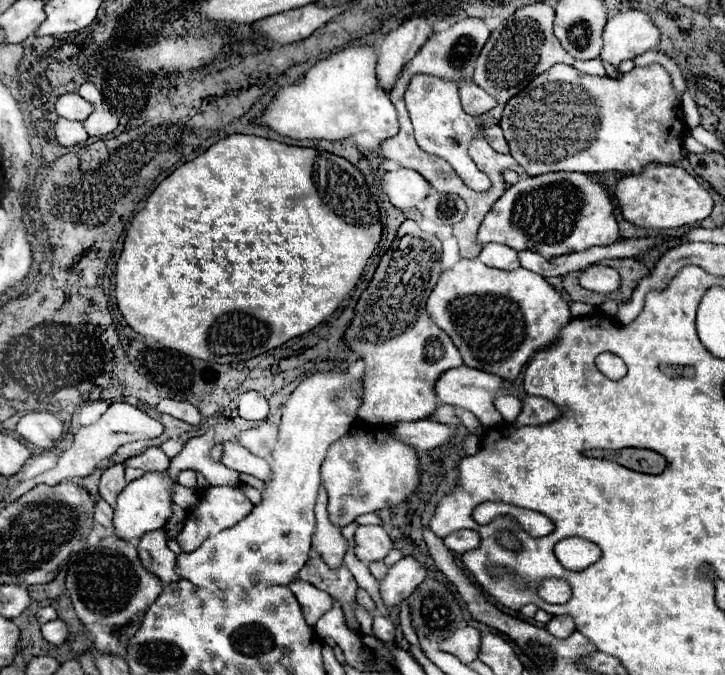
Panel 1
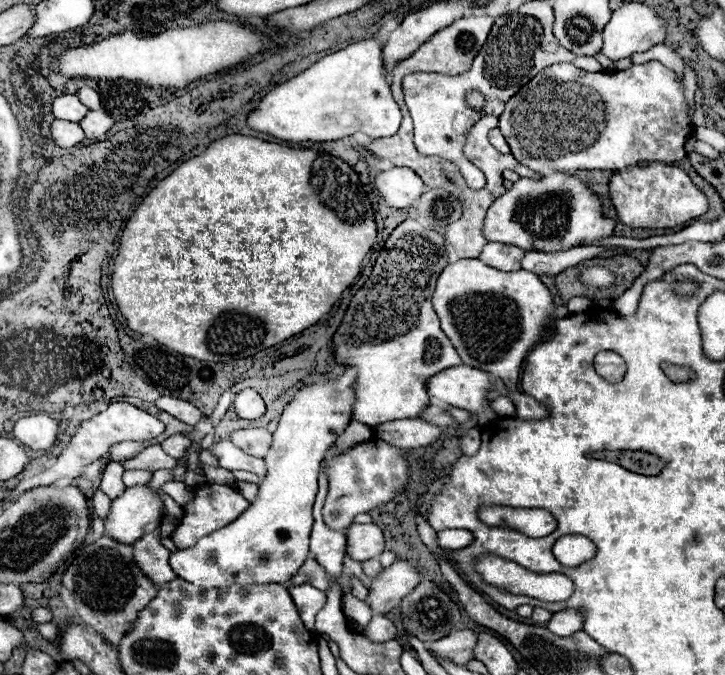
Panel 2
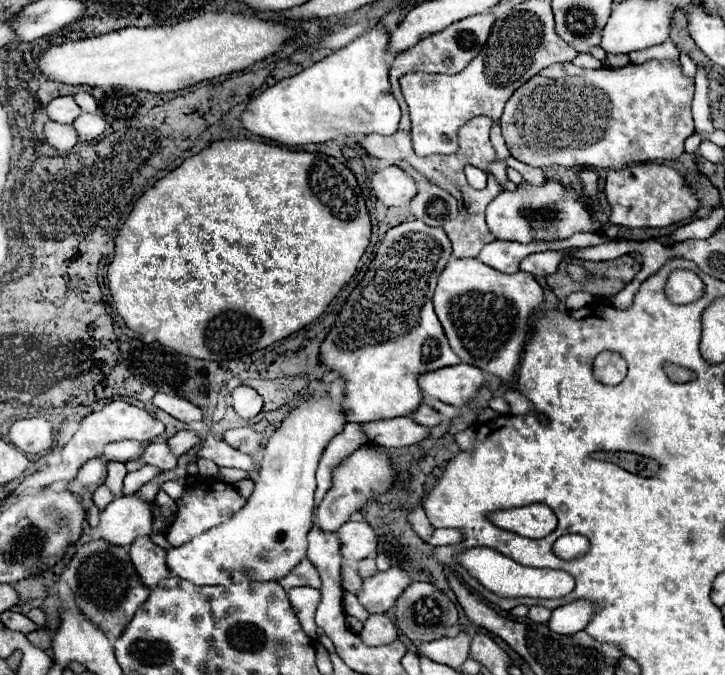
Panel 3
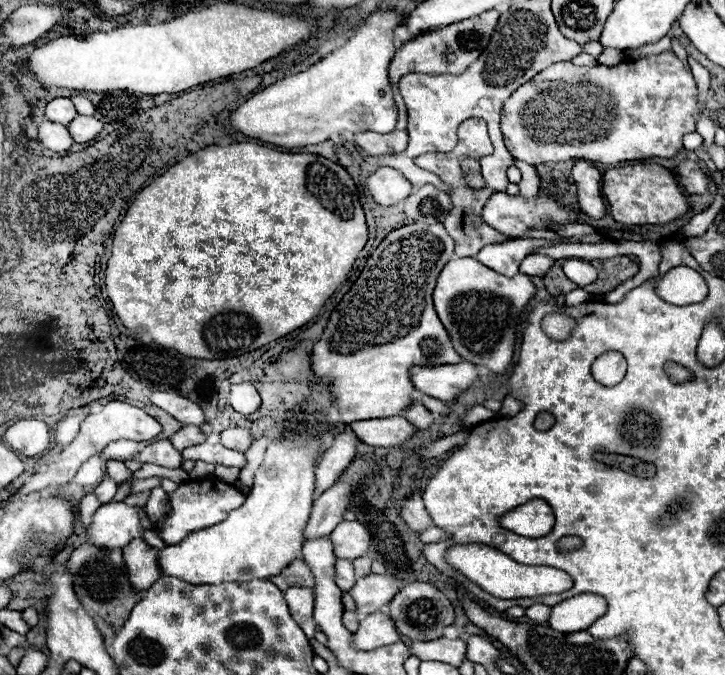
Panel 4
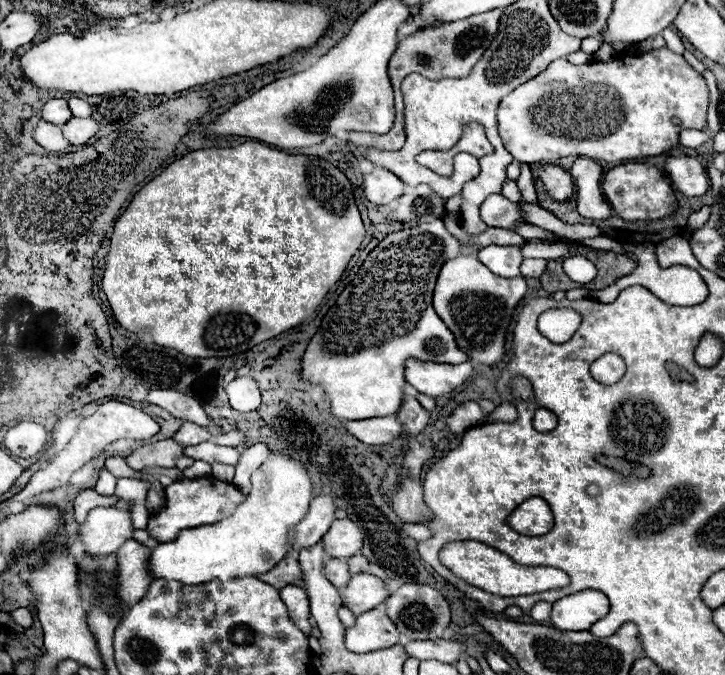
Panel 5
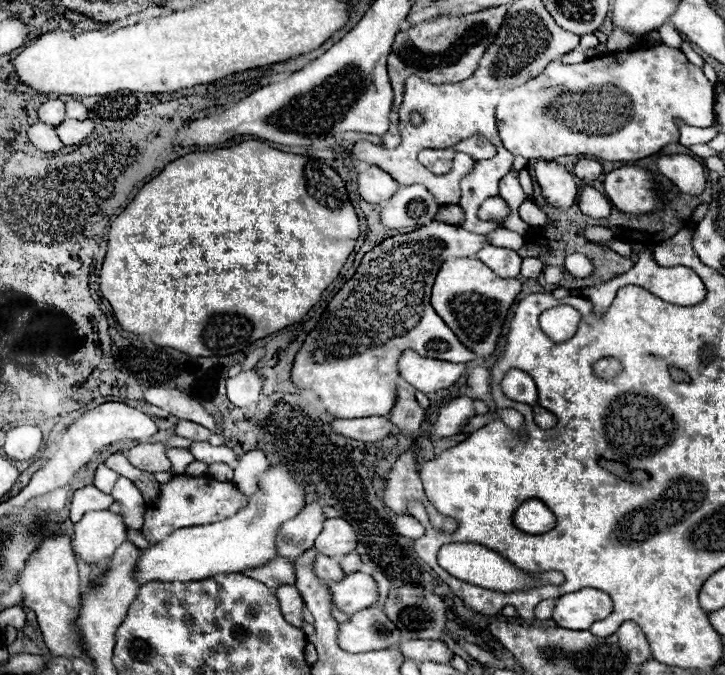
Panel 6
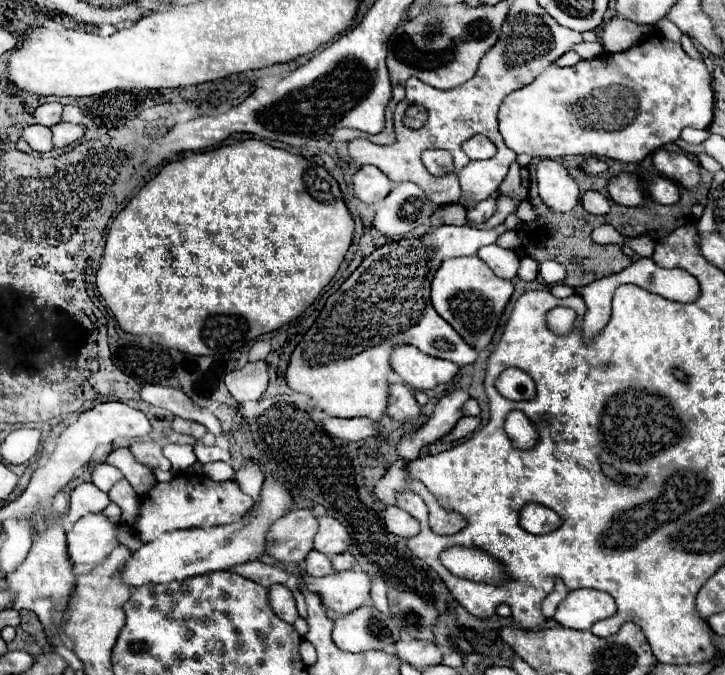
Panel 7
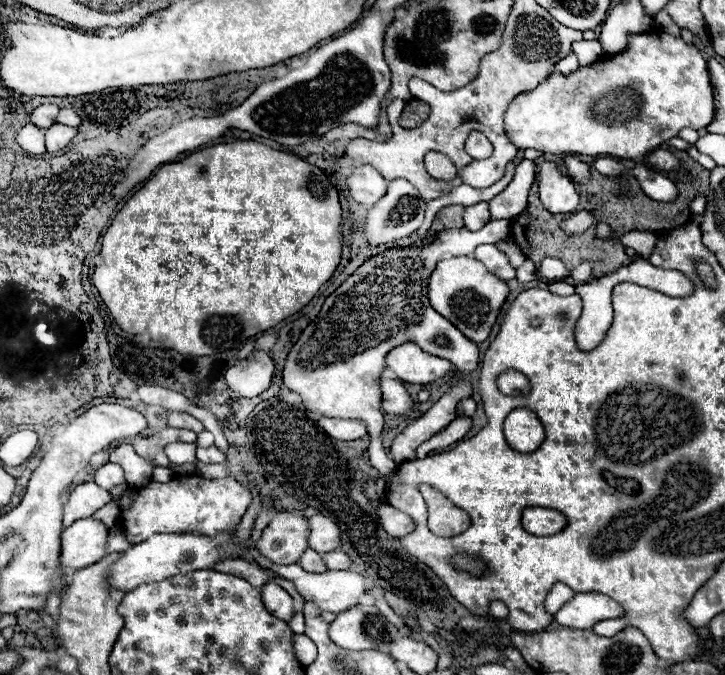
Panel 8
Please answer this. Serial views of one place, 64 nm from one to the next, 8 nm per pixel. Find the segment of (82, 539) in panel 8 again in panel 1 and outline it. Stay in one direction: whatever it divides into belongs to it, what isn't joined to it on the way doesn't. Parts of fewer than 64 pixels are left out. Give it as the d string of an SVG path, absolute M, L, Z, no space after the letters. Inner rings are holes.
M150 470L144 472L142 478L130 482L122 494L118 496L118 502L114 506L114 532L116 536L124 538L124 540L134 540L140 538L152 530L160 530L166 526L166 522L172 516L172 492L174 492L176 480L166 476L160 470Z

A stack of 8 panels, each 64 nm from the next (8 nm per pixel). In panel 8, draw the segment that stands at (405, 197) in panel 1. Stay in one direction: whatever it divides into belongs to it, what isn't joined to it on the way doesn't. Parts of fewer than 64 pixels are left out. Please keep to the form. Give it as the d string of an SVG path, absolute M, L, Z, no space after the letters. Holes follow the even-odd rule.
M358 166L348 178L348 190L352 198L364 206L376 204L388 190L388 180L380 176L380 172L372 166Z

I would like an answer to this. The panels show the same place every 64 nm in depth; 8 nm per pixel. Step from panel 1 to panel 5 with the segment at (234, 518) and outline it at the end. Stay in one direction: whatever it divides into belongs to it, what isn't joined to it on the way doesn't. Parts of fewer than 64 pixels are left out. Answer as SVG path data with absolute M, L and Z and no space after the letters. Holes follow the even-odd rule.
M182 478L166 488L166 504L158 514L150 516L146 530L158 542L172 542L182 530L224 520L242 502L244 502L244 494L230 482L220 482L216 478L198 478L198 480Z

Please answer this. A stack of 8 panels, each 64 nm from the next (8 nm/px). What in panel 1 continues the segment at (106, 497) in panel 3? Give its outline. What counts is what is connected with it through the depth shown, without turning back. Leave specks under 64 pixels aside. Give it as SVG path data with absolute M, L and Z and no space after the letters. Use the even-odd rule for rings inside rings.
M98 498L96 508L94 508L94 518L98 524L102 524L108 532L112 532L112 518L114 518L114 510L110 508L110 504L106 504L102 498Z

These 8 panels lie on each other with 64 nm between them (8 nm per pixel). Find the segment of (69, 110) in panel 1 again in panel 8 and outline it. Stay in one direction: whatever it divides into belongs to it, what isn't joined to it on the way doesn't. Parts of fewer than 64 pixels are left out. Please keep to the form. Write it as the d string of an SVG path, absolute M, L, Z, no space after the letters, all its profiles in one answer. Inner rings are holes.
M44 104L40 108L36 108L32 112L32 124L40 126L40 128L50 128L52 124L56 124L56 116L58 116L60 108L56 104Z

